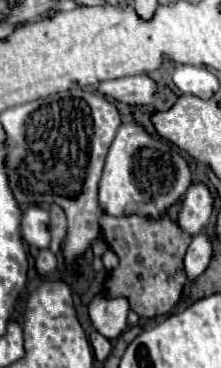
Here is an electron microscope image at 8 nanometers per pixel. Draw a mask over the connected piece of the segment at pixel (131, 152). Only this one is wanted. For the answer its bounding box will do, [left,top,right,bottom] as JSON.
[99,123,191,215]

